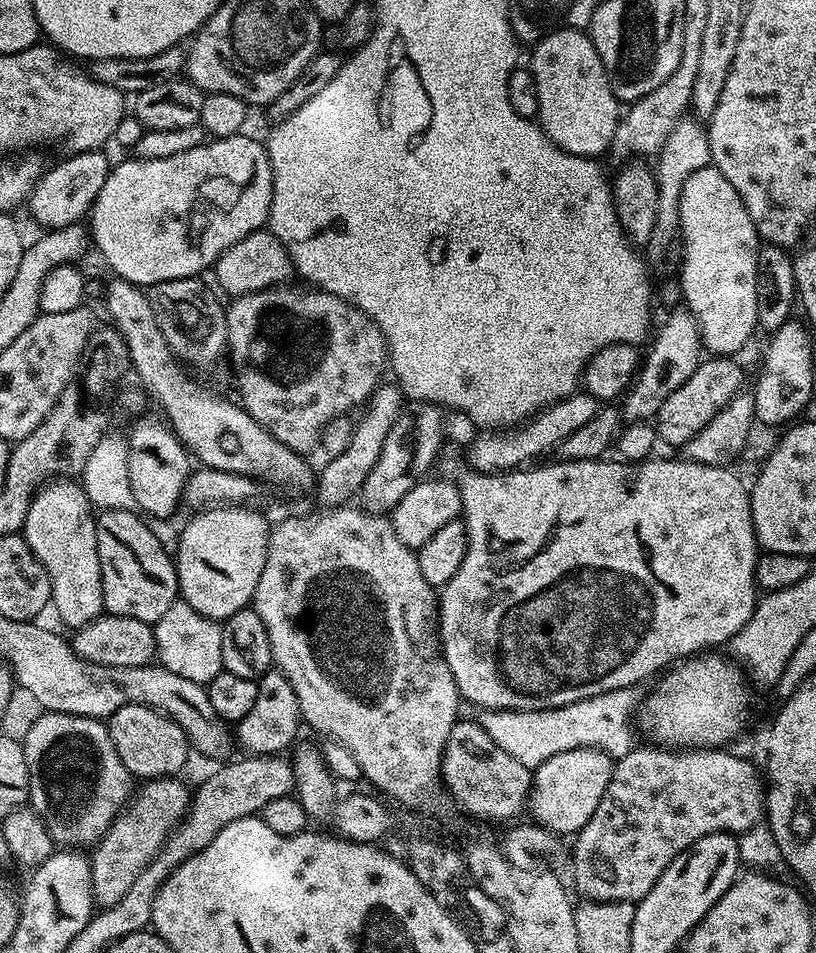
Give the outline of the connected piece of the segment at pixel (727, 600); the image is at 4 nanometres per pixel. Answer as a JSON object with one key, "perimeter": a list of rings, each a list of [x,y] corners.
{"perimeter":[[[601,458],[598,460],[561,460],[557,459],[556,464],[544,464],[541,468],[536,466],[524,466],[519,470],[509,470],[507,472],[478,472],[475,470],[464,470],[458,479],[460,497],[463,500],[464,510],[462,519],[464,530],[468,537],[468,545],[462,558],[462,566],[458,566],[458,574],[450,578],[443,588],[438,592],[438,611],[440,614],[440,647],[444,649],[446,666],[450,666],[450,674],[454,674],[454,682],[461,697],[472,704],[477,704],[480,710],[491,710],[494,712],[533,712],[534,710],[546,710],[547,708],[561,708],[570,706],[582,698],[591,696],[604,696],[610,690],[619,688],[631,688],[640,686],[643,680],[648,680],[652,675],[663,673],[673,662],[679,662],[685,658],[691,658],[705,650],[716,650],[719,644],[727,645],[750,622],[750,614],[754,614],[758,599],[758,589],[756,587],[756,558],[758,555],[758,545],[756,543],[756,531],[752,525],[752,498],[746,484],[743,484],[738,477],[732,473],[731,467],[706,466],[693,460],[677,458],[677,460],[656,460],[649,458],[639,462],[625,462],[619,458]]]}

